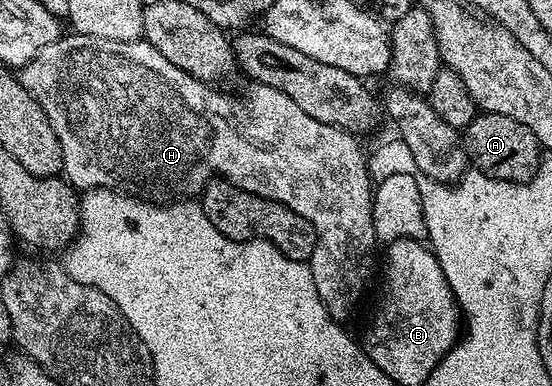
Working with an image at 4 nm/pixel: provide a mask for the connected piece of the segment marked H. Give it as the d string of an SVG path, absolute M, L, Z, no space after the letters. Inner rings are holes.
M69 32L51 44L47 44L47 48L43 48L28 64L20 67L19 77L23 88L27 88L27 92L31 92L31 96L35 96L35 100L43 108L55 136L59 136L59 144L63 148L63 160L65 161L64 177L69 185L78 191L124 188L129 192L139 192L142 199L161 204L167 199L183 200L196 197L200 195L206 183L215 177L223 177L225 181L235 184L241 190L265 199L269 197L269 182L277 182L278 202L281 199L281 182L289 182L289 202L286 202L284 206L298 212L299 216L308 220L318 234L316 248L313 249L312 259L308 263L312 279L315 280L315 292L319 293L319 300L323 300L327 312L331 312L334 320L346 320L345 318L352 316L353 309L356 308L357 301L360 300L361 293L364 292L365 285L368 284L369 277L373 274L373 253L376 252L378 246L373 214L373 180L369 178L367 164L356 135L349 133L348 130L339 129L338 126L323 124L322 121L315 120L313 116L308 116L295 100L284 95L277 88L271 88L270 85L254 83L250 85L251 88L246 96L230 97L217 90L218 87L199 81L190 73L183 72L171 60L167 60L163 52L159 52L150 42L144 40L120 42L110 38L96 38Z

